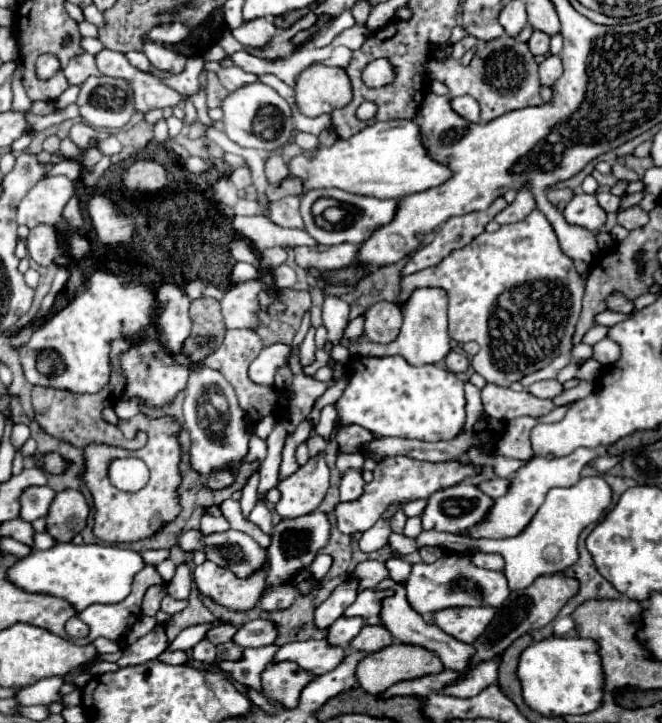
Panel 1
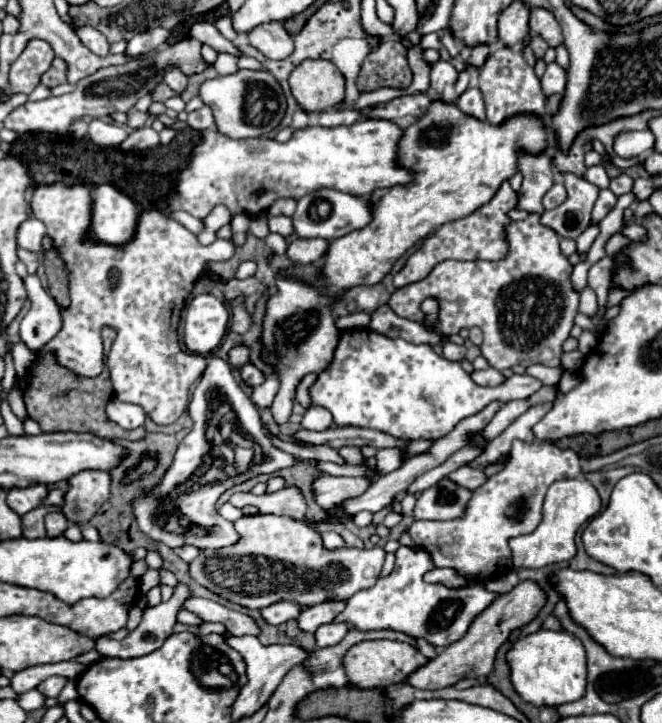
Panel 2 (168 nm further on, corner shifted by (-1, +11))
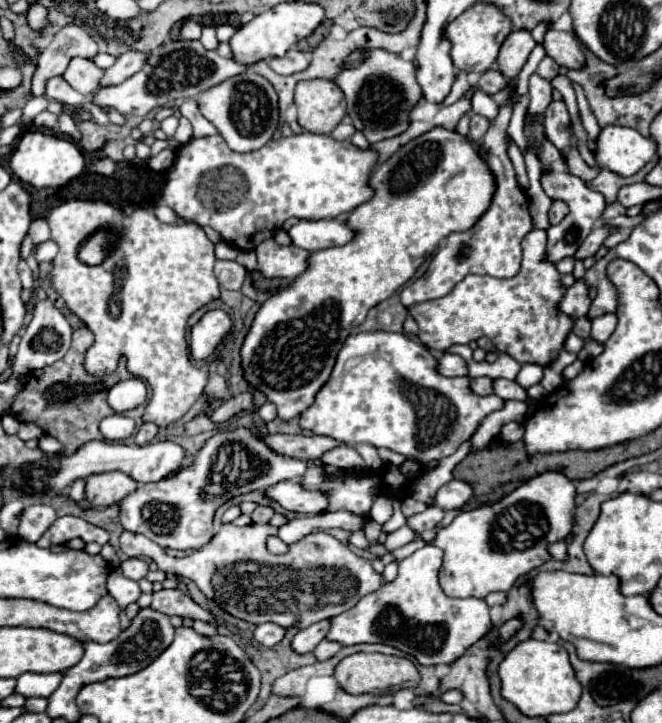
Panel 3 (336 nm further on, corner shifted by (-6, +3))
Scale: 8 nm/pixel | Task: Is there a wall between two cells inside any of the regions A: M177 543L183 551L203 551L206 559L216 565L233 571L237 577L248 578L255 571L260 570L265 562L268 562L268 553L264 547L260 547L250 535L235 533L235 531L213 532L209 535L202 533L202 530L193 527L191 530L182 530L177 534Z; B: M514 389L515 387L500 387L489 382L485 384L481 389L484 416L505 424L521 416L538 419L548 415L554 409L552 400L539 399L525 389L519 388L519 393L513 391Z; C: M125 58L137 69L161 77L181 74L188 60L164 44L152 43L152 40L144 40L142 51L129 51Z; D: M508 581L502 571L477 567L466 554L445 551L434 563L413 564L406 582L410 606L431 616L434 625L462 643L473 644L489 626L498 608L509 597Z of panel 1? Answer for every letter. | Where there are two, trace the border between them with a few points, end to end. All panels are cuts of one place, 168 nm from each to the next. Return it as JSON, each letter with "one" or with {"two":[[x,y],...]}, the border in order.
{"A":"one","B":"one","C":{"two":[[142,49],[150,64],[159,70],[167,70],[171,73]]},"D":{"two":[[495,608],[490,605],[448,606],[435,610],[431,615]]}}

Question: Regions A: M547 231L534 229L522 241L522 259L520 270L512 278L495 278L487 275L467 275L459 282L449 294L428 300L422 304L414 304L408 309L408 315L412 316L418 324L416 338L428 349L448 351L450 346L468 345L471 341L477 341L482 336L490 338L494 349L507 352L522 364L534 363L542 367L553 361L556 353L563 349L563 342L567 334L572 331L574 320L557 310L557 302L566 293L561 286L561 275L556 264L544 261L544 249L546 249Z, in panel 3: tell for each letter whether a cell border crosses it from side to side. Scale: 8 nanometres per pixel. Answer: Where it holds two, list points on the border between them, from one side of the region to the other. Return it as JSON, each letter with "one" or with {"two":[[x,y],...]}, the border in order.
{"A":"one"}

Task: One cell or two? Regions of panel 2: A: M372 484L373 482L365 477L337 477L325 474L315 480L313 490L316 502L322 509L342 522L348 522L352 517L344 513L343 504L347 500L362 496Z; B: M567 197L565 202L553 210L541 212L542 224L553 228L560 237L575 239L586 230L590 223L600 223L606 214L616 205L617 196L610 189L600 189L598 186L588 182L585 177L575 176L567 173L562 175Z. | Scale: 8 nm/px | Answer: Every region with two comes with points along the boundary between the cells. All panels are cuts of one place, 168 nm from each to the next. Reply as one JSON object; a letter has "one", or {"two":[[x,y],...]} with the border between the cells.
{"A":"one","B":{"two":[[601,189],[591,209],[591,222]]}}

